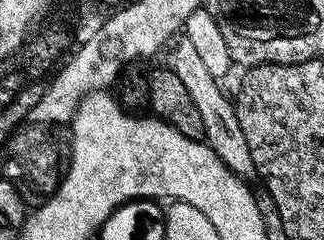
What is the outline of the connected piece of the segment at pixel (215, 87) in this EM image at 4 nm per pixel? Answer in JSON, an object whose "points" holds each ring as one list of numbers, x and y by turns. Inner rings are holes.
{"points":[[179,35,175,39,175,44,170,68,175,72,182,84,186,86,186,90,190,93,190,98,197,105,198,112,201,113,204,140,211,150,235,174,245,180,254,178,257,175,256,165,254,160,252,160,250,148,247,147,246,136,243,135,242,126,238,123,235,103,229,95,227,97,222,92,211,70,208,68,209,61,207,57,202,54,197,41,191,35]]}

